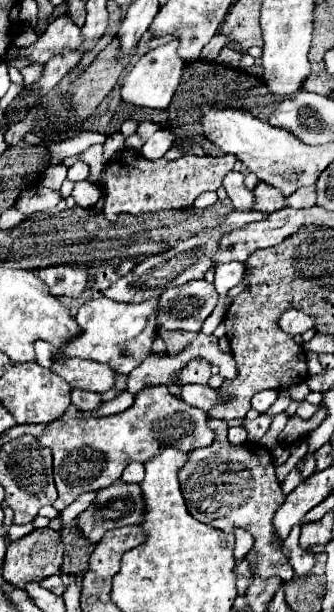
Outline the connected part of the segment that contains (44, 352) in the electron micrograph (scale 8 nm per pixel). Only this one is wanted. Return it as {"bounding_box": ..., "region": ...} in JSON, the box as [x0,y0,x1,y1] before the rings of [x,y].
{"bounding_box":[37,341,51,367],"region":[[[39,341],[37,343],[37,363],[43,367],[51,367],[51,345]]]}

